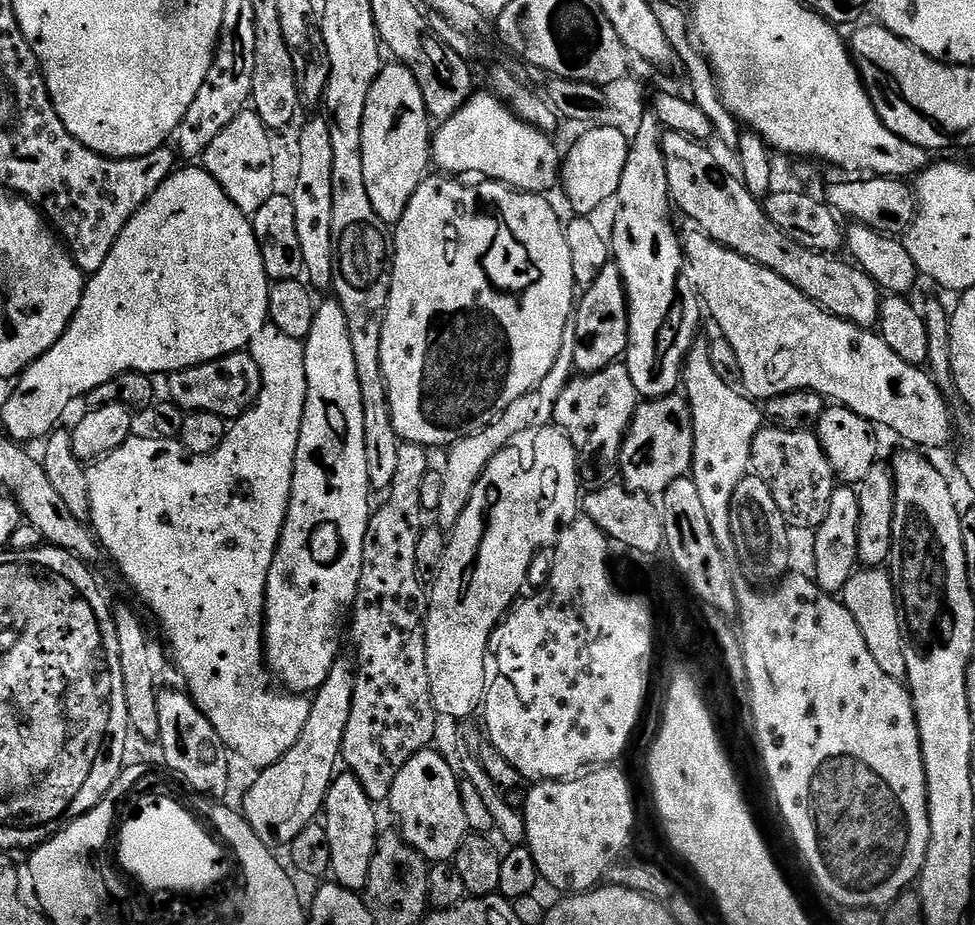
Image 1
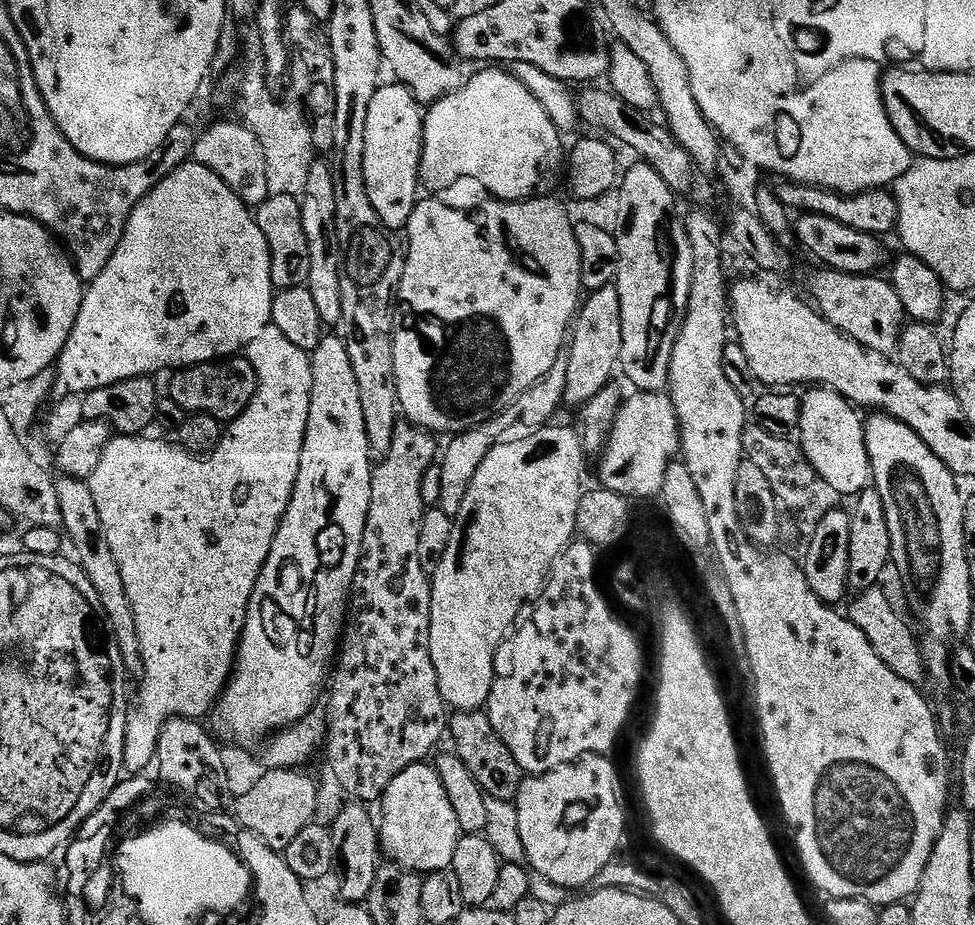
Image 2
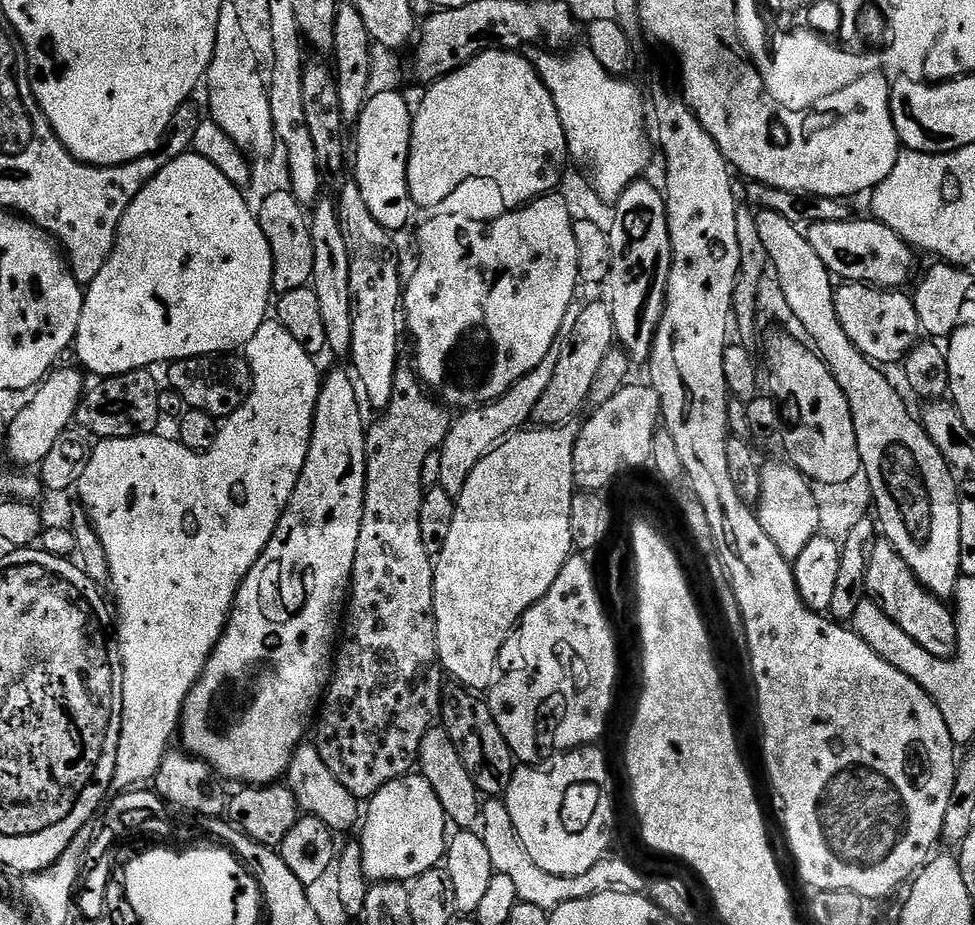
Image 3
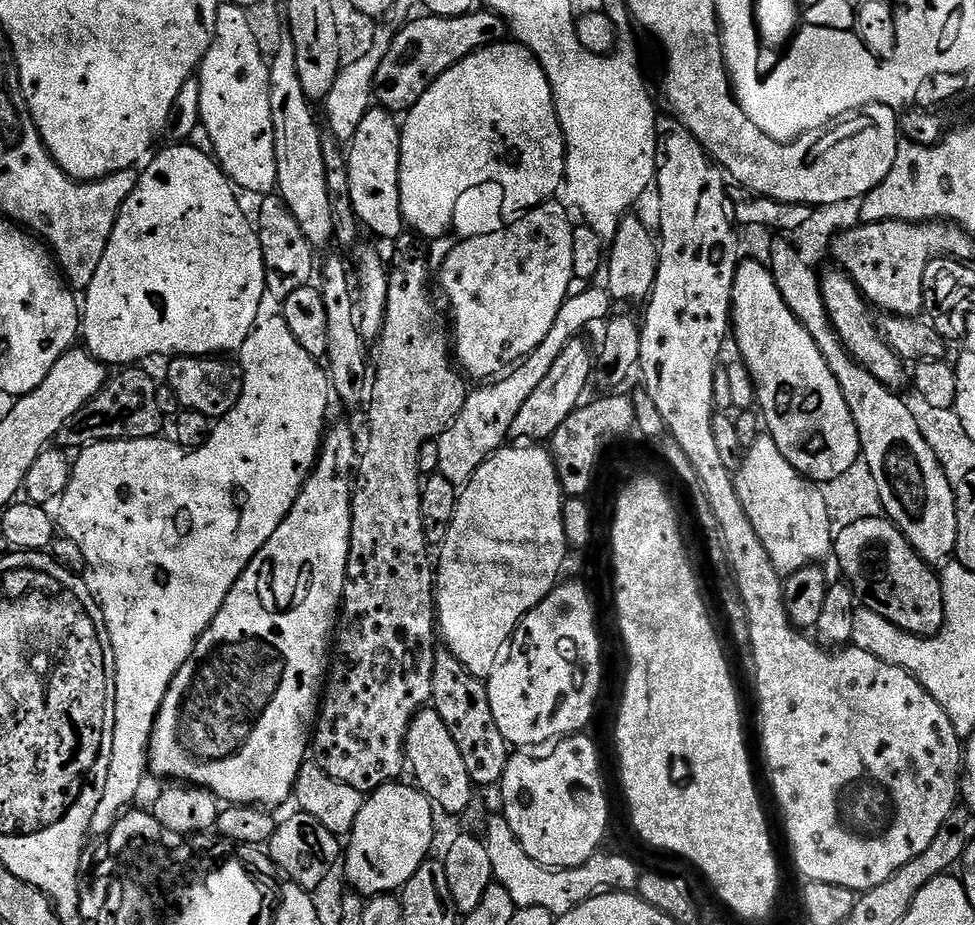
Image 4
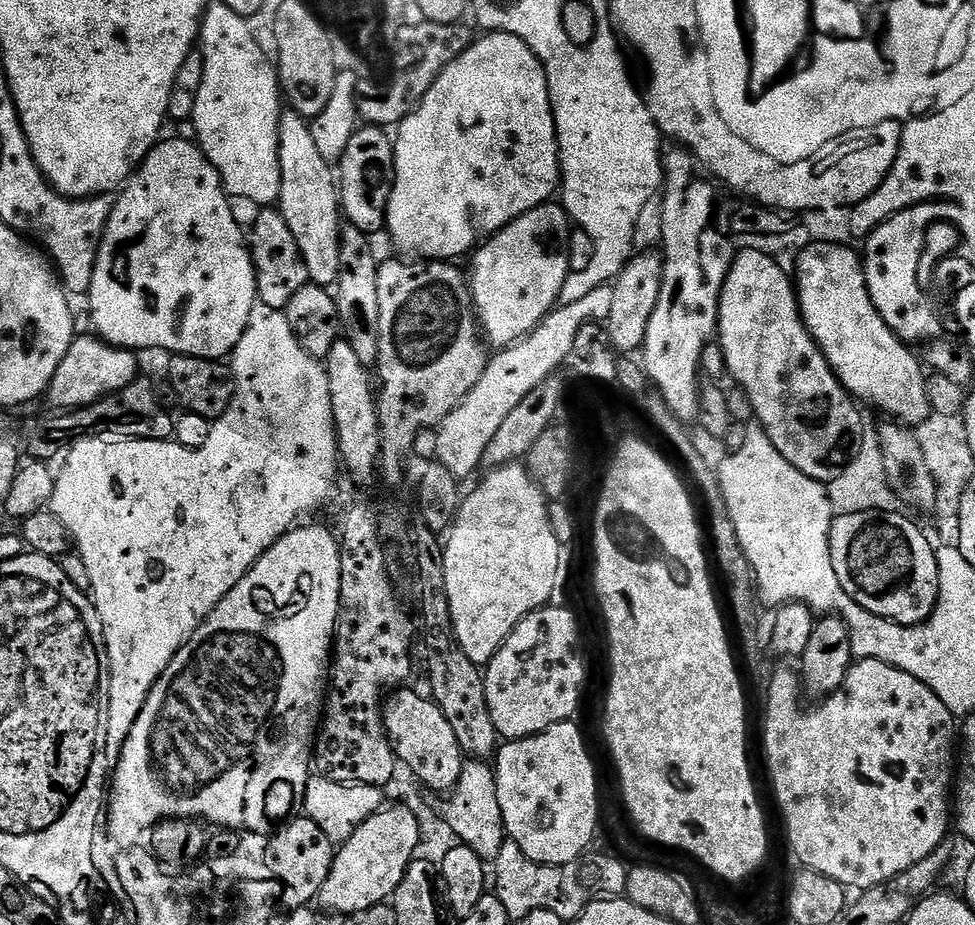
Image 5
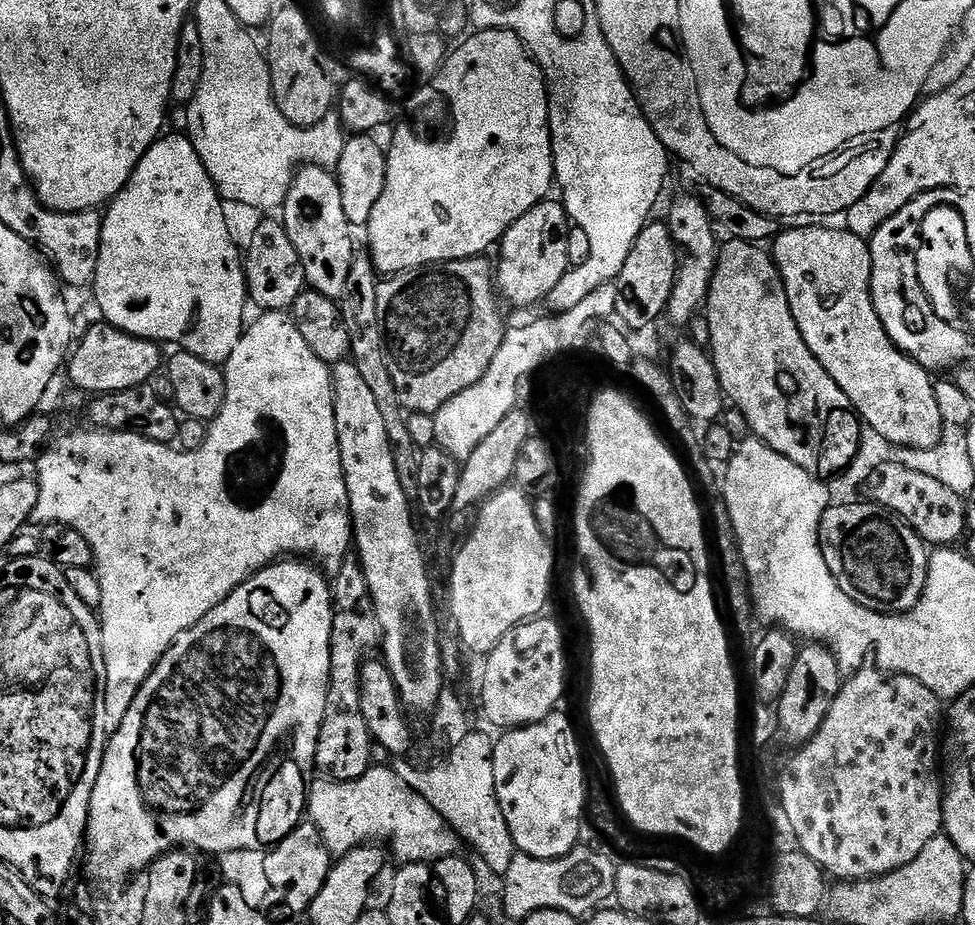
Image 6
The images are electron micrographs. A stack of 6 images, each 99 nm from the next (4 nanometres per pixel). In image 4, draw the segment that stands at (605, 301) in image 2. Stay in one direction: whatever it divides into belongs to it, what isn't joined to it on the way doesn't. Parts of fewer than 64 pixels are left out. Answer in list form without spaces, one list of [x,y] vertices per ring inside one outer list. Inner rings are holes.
[[[577,338],[569,342],[558,354],[558,362],[554,362],[550,374],[542,378],[538,390],[530,394],[526,406],[518,410],[518,418],[514,418],[511,439],[516,442],[548,442],[551,441],[554,430],[570,418],[570,414],[579,408],[578,398],[589,386],[594,376],[594,352],[583,344],[583,339]]]

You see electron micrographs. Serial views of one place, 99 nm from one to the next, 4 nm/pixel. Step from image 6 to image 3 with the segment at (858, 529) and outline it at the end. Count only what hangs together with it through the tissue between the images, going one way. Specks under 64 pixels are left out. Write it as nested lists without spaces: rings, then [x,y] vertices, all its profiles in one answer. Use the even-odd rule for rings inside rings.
[[[883,538],[877,539],[868,552],[866,596],[882,610],[882,614],[886,614],[886,618],[890,618],[890,622],[894,622],[894,626],[906,630],[922,650],[930,650],[930,654],[943,660],[951,660],[956,655],[958,626],[955,611],[949,605],[947,608],[941,597],[922,586],[914,570],[906,566],[906,558],[902,558],[891,542]]]

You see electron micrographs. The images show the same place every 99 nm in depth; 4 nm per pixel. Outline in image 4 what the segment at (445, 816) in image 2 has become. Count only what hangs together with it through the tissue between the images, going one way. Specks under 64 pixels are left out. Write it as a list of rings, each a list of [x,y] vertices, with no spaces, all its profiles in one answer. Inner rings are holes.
[[[393,782],[384,784],[365,799],[362,810],[358,810],[358,818],[346,840],[346,855],[343,857],[347,883],[351,891],[360,893],[365,898],[387,896],[399,893],[418,874],[418,866],[433,855],[432,843],[436,840],[437,809],[426,793],[411,783]]]

